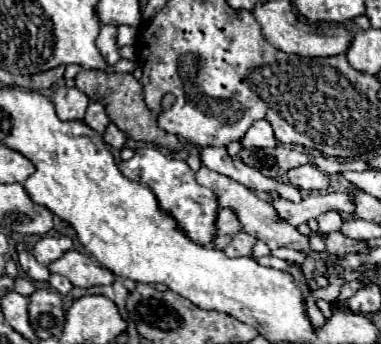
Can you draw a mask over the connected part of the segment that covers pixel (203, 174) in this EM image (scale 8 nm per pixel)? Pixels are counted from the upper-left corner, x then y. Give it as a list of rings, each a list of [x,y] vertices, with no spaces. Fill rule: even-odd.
[[[204,166],[196,172],[196,180],[198,180],[202,186],[212,188],[214,194],[216,194],[216,198],[218,198],[220,208],[228,208],[228,210],[232,210],[232,212],[238,216],[238,222],[240,222],[242,230],[248,232],[248,234],[252,234],[252,236],[256,236],[258,240],[264,240],[264,242],[268,244],[270,250],[280,248],[280,246],[286,246],[286,248],[304,250],[308,256],[312,254],[310,248],[308,248],[308,238],[302,236],[294,226],[282,222],[282,220],[276,216],[276,210],[272,208],[272,204],[266,202],[266,200],[260,200],[260,198],[250,190],[250,188],[242,186],[240,182],[236,182],[236,180],[224,176],[224,174],[212,172],[212,170],[204,168]]]

